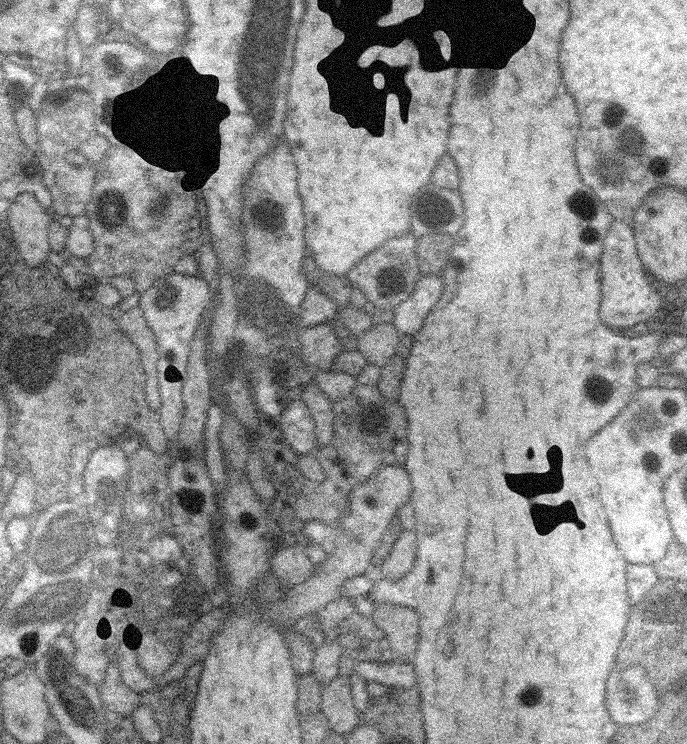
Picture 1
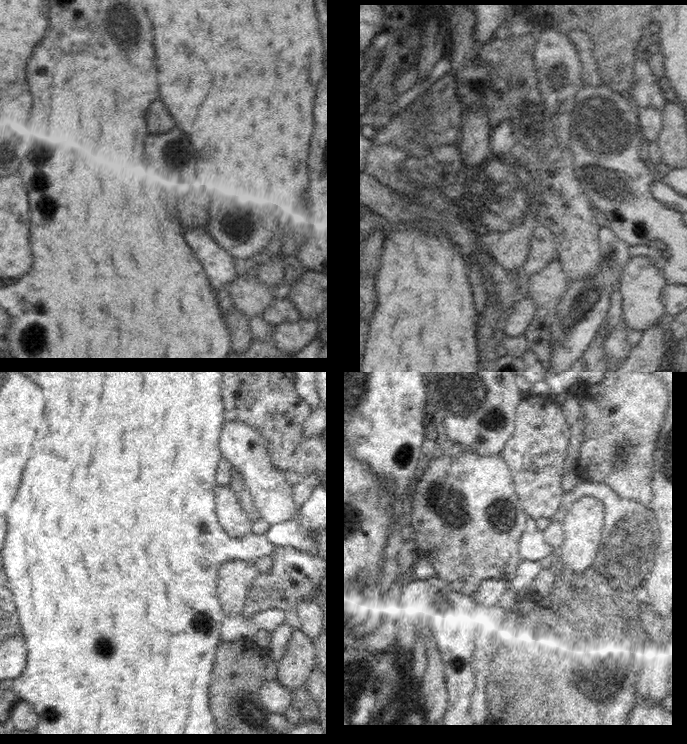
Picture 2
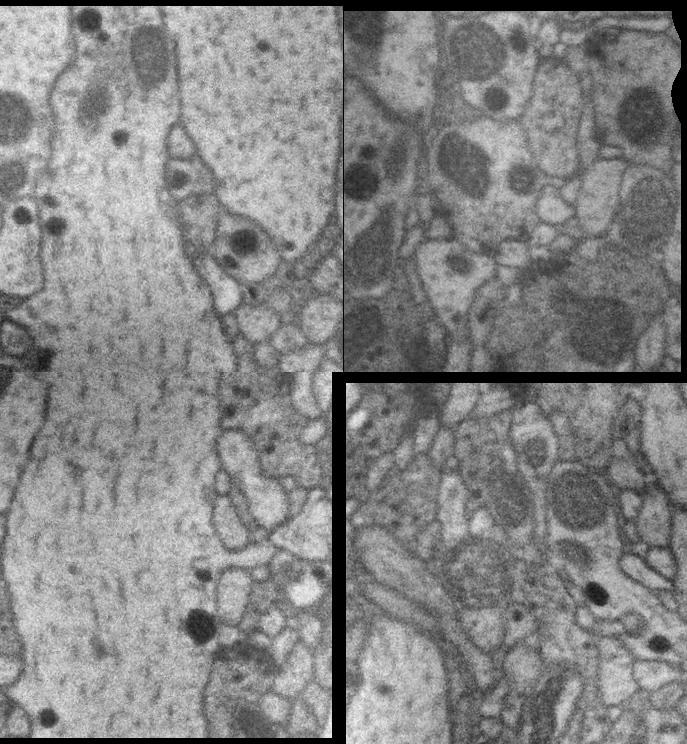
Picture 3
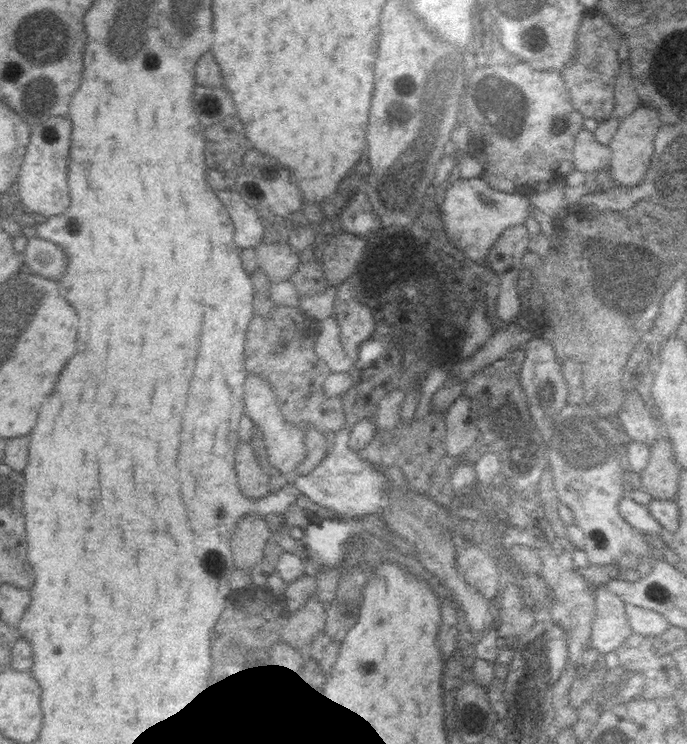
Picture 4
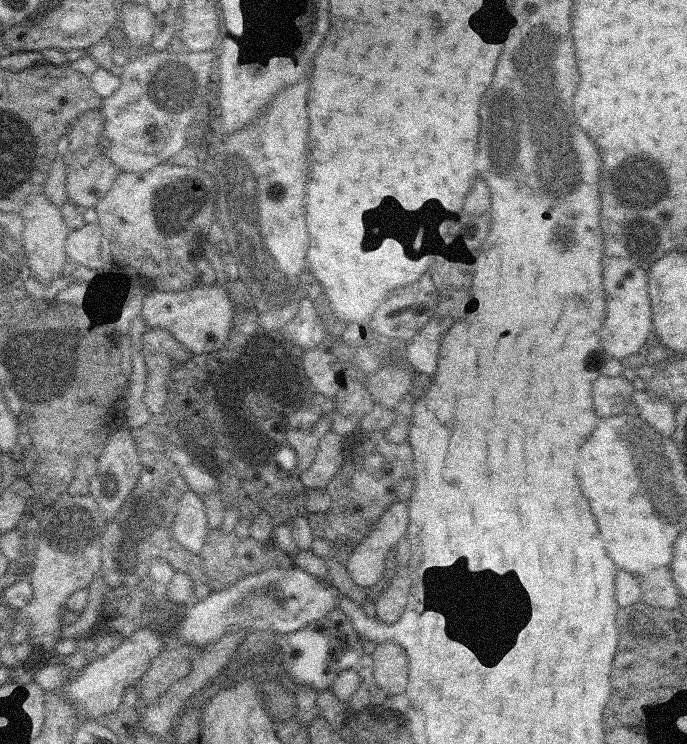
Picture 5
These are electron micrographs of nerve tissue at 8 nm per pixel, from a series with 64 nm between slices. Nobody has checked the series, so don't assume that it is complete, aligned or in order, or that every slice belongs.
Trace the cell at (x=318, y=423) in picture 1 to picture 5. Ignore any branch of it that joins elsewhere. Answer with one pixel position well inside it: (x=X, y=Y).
(x=328, y=459)

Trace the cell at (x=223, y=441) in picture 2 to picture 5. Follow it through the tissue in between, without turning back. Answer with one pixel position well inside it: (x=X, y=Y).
(x=366, y=565)

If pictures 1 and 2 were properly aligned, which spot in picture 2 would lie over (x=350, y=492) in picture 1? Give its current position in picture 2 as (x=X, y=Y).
(x=281, y=439)

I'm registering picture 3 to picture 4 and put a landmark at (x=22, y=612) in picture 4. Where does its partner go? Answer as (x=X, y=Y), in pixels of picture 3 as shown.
(x=11, y=685)

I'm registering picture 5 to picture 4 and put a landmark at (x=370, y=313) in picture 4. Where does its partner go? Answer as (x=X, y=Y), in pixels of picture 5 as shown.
(x=290, y=421)

